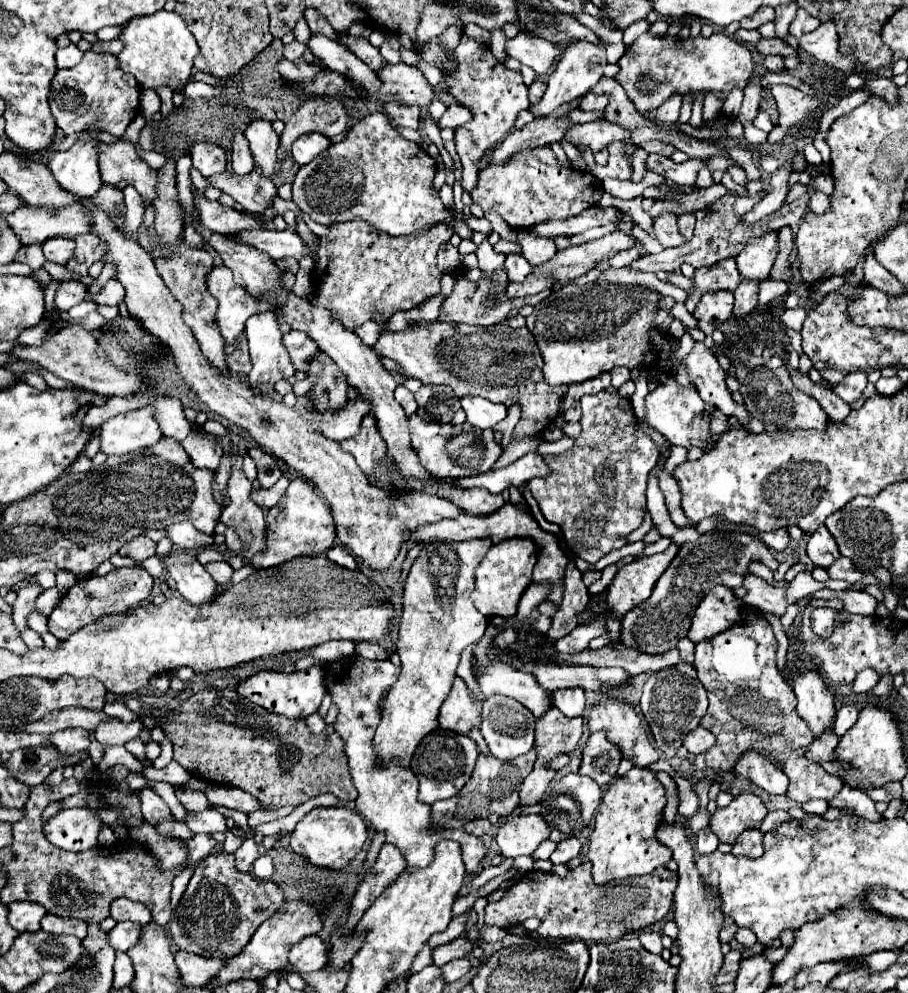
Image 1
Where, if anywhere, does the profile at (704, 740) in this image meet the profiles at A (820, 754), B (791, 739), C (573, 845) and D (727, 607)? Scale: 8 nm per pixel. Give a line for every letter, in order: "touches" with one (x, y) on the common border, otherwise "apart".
A: apart
B: touches (710, 731)
C: apart
D: apart

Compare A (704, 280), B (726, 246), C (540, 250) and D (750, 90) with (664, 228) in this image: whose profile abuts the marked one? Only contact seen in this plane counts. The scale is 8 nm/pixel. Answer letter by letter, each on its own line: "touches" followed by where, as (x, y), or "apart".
A: apart
B: touches (676, 246)
C: apart
D: apart

